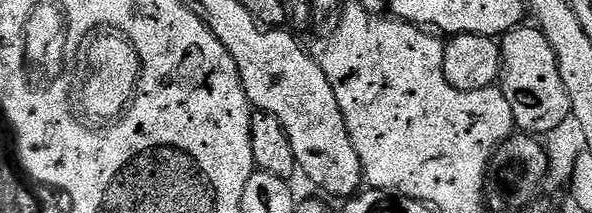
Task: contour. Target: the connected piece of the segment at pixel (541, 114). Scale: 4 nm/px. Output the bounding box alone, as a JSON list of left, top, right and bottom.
[501,27,571,135]

